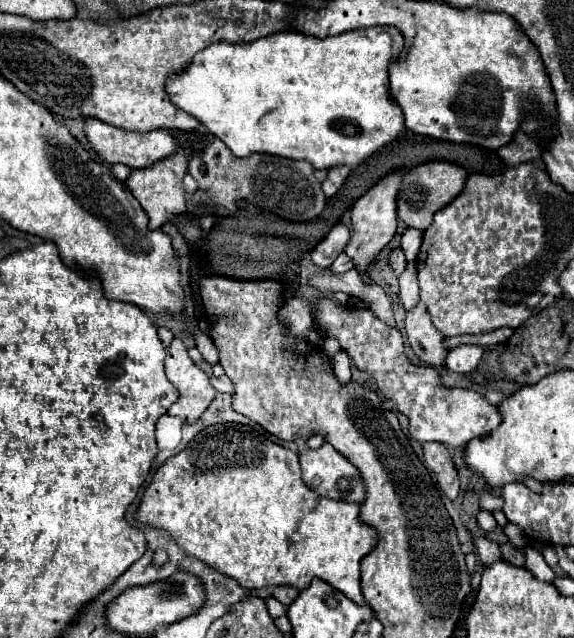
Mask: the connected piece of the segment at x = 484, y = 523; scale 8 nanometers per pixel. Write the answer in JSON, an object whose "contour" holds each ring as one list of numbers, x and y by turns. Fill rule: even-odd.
{"contour":[[480,511,480,513,478,513,478,525,480,525,482,531,494,531,494,529,498,527,494,515,488,513,488,511]]}

